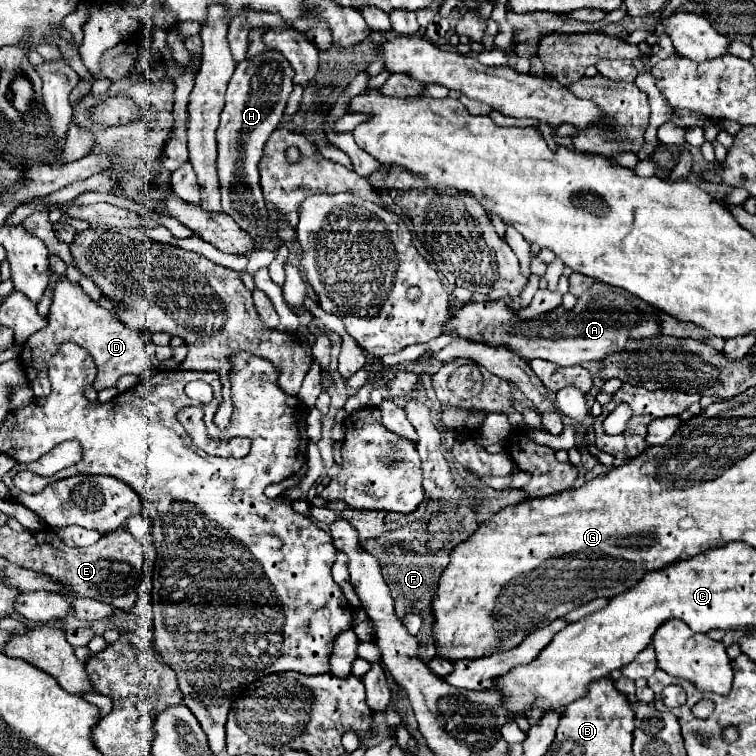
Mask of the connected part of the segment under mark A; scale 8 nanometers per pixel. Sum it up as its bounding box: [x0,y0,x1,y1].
[444,283,660,367]

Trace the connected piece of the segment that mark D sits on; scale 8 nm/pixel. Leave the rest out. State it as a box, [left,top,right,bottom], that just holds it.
[22,269,154,397]

